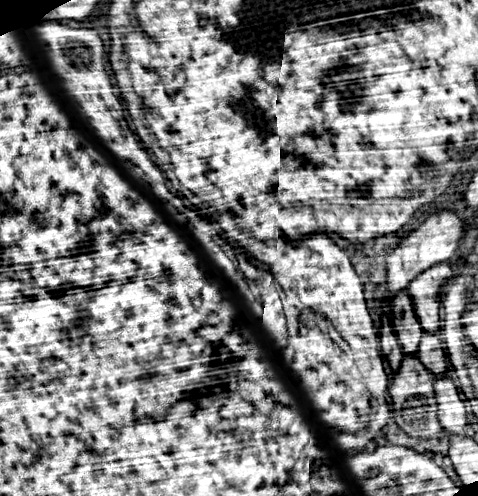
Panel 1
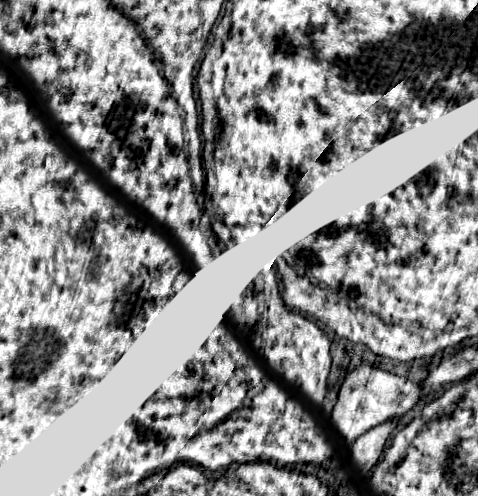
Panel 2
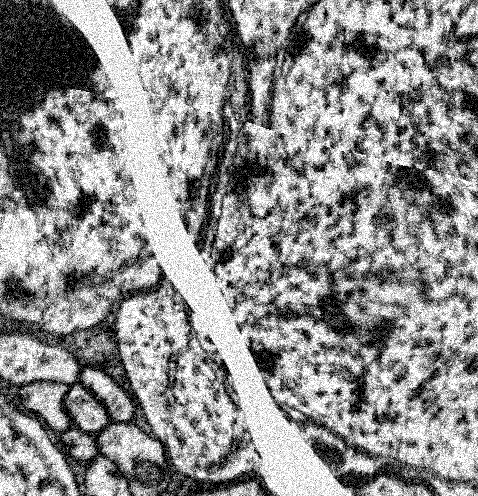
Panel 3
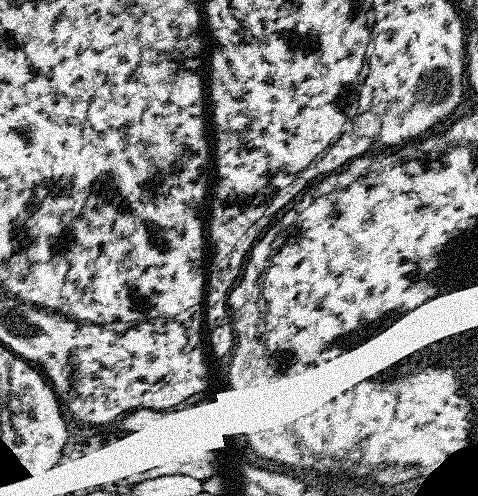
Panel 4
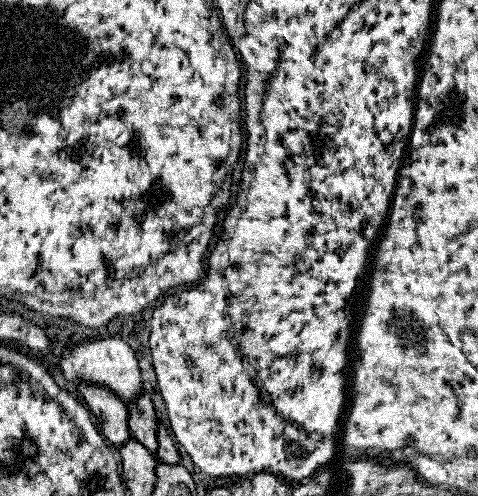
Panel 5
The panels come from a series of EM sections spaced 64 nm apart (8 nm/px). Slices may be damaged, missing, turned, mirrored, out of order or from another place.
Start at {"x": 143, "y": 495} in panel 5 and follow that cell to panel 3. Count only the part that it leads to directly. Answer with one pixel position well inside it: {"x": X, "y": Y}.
{"x": 79, "y": 445}

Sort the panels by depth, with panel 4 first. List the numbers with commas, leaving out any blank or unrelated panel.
4, 3, 1, 5, 2

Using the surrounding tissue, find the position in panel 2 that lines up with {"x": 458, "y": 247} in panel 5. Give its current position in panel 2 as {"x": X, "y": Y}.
{"x": 15, "y": 230}

